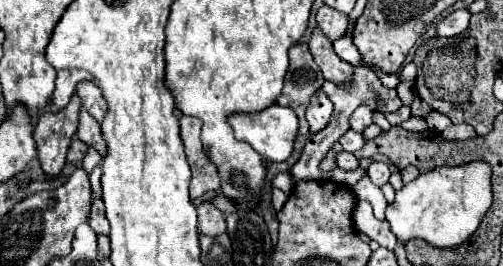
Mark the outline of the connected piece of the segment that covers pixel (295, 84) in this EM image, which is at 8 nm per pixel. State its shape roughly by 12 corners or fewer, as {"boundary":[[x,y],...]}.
{"boundary":[[309,47],[289,49],[289,69],[277,103],[299,117],[299,133],[309,133],[305,109],[323,85]]}

